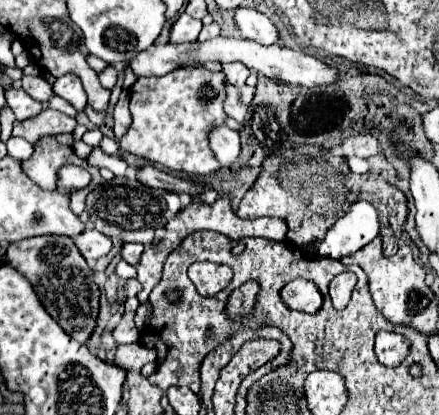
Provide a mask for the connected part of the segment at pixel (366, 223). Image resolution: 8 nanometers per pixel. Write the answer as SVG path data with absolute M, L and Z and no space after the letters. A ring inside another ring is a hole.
M359 200L351 206L349 214L339 218L329 228L325 238L313 246L313 254L341 260L361 250L377 234L379 234L377 210L369 202Z

